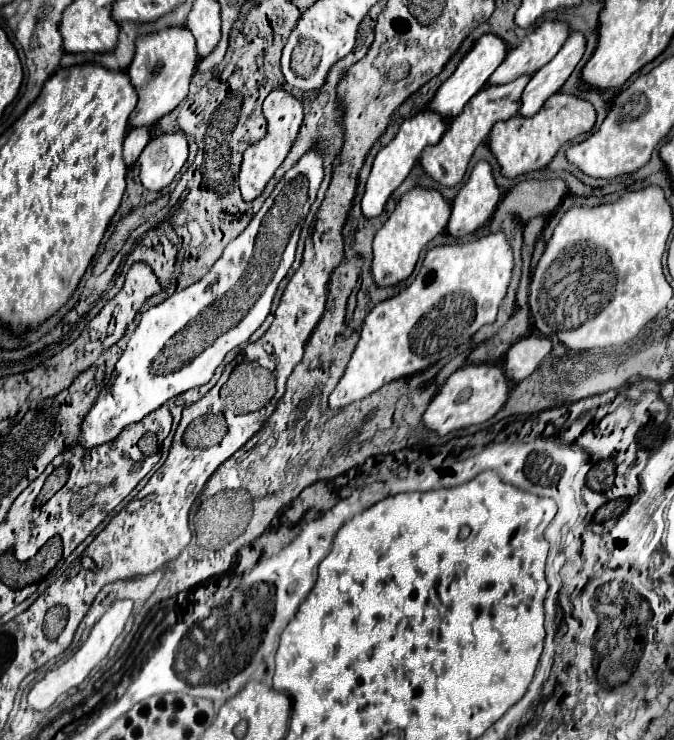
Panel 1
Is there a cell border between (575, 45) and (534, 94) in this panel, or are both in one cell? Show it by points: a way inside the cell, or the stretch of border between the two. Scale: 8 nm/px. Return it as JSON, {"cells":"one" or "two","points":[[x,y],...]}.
{"cells":"one","points":[[561,59],[542,90]]}

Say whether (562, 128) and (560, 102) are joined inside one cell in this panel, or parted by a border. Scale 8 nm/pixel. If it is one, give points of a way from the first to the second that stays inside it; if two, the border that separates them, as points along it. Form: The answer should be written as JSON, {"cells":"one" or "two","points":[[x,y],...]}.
{"cells":"one","points":[[552,117]]}

